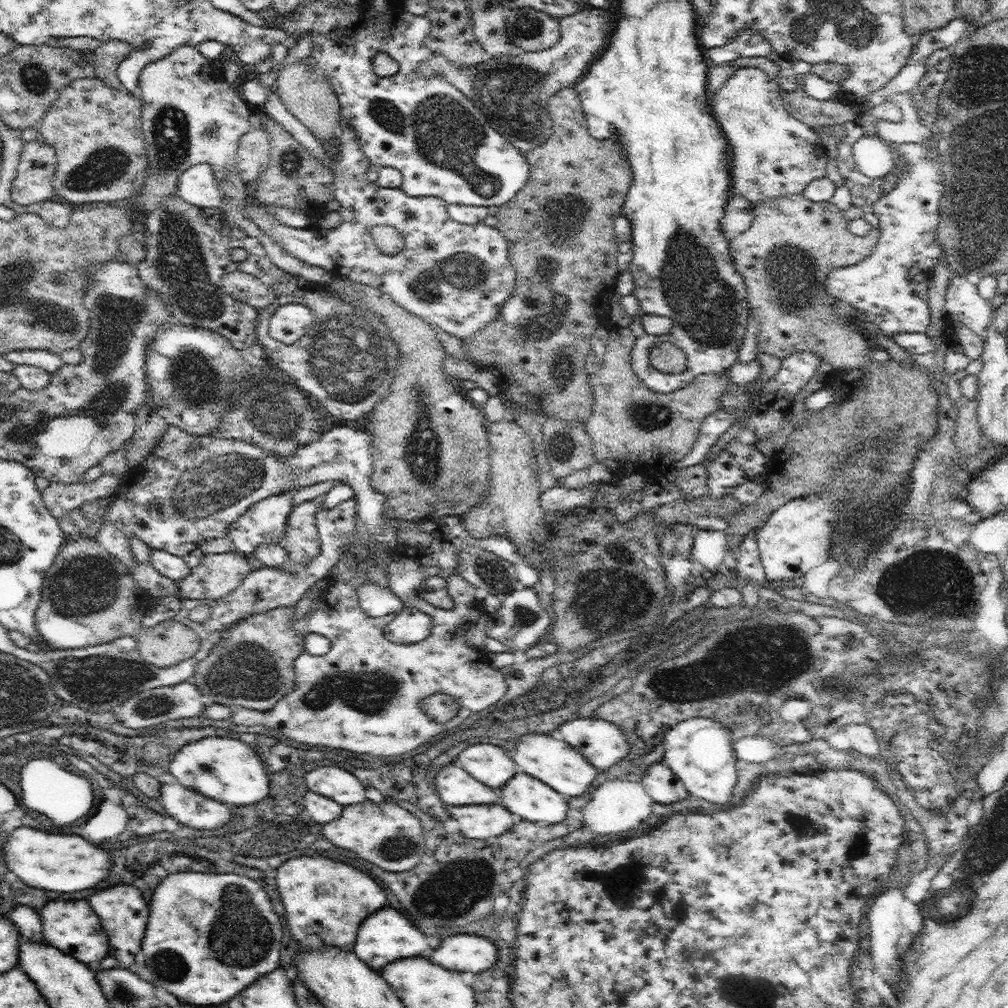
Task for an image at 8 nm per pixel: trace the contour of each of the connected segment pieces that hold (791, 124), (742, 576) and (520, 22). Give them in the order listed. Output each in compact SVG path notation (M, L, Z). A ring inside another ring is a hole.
M757 67L739 68L710 98L711 111L730 146L731 188L736 195L750 202L768 202L787 194L803 194L807 184L826 176L829 155L820 135L801 120L794 118L781 101L781 88L776 77L770 77Z
M751 532L736 548L737 576L741 582L757 582L757 588L762 587L762 583L767 579L763 564L760 560L757 545L757 532Z
M532 7L513 8L507 18L508 40L519 51L544 51L561 38L557 18Z

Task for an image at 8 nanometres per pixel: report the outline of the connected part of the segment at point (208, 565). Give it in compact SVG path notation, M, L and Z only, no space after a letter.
M236 550L208 553L201 558L193 573L182 580L175 580L179 594L187 599L219 599L228 596L252 571L243 554Z

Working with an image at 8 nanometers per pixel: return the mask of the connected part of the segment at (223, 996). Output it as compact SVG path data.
M176 872L160 882L149 907L148 930L141 946L145 966L160 984L164 980L174 984L168 992L178 996L180 1002L196 1006L222 1004L280 966L282 922L260 883L246 875Z

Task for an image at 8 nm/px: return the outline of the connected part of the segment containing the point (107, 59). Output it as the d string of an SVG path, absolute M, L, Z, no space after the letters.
M102 41L95 51L93 51L93 60L95 66L95 77L103 80L108 86L118 90L124 90L116 71L119 64L126 58L130 45L124 41Z

